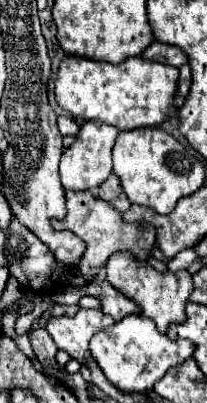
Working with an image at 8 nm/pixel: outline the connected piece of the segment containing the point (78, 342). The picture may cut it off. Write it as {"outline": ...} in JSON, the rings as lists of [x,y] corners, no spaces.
{"outline":[[[80,309],[74,317],[50,317],[46,331],[54,339],[56,347],[70,353],[72,359],[90,367],[92,353],[88,343],[94,333],[110,327],[110,321],[100,309]]]}

